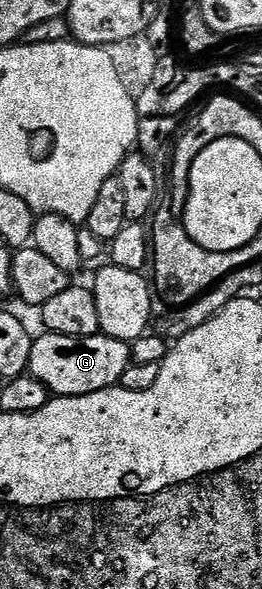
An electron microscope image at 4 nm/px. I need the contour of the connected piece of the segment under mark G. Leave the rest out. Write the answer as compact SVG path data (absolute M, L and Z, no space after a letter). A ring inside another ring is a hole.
M42 332L34 338L28 373L48 387L51 395L59 398L88 396L121 383L124 372L132 365L130 347L131 343L110 338L101 332L87 338Z

